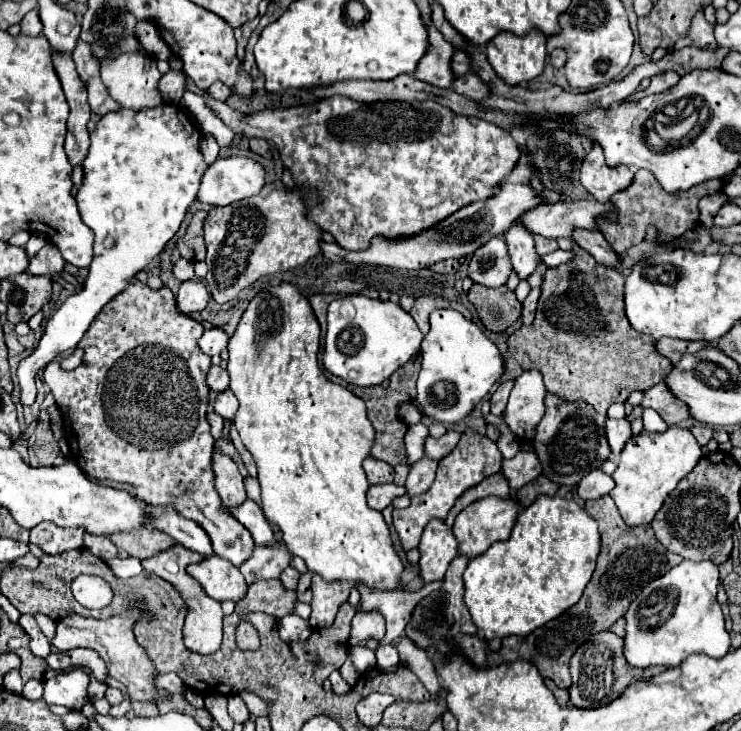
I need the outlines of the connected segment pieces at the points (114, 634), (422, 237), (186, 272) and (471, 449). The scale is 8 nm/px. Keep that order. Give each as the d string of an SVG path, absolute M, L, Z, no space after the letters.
M130 601L130 607L124 613L114 615L106 621L96 621L96 619L80 617L80 615L66 615L64 619L56 621L56 635L50 643L60 651L68 651L68 649L76 649L76 647L94 649L106 661L110 677L114 677L128 689L130 699L154 703L156 697L162 697L164 693L154 689L154 677L156 677L154 665L148 659L146 651L136 643L134 633L132 633L134 623L138 623L142 617L144 617L144 611L138 601Z
M502 183L498 193L494 193L490 199L476 201L472 205L462 207L460 211L456 211L448 219L440 221L436 227L422 231L420 235L414 235L408 239L396 239L396 241L376 237L376 239L372 239L368 249L358 251L358 253L346 251L346 249L338 247L336 243L320 243L320 251L324 253L324 257L328 257L332 261L368 263L368 265L382 265L382 267L394 267L394 269L424 269L424 267L444 261L444 259L458 259L464 255L472 255L478 247L482 247L492 237L504 235L508 231L508 227L512 227L512 223L516 223L520 219L520 215L524 215L528 209L532 209L544 201L546 199L528 185Z
M178 259L176 265L174 265L174 269L172 269L172 273L174 273L174 277L180 283L194 279L194 267L192 267L192 263L188 259Z
M468 429L462 433L456 449L440 459L438 463L438 471L436 471L436 479L432 483L432 487L424 493L424 495L414 495L410 497L410 505L406 509L394 509L392 517L394 517L394 529L398 533L400 545L404 551L410 551L418 545L420 535L424 531L424 527L428 525L430 519L444 519L446 513L450 511L450 507L454 505L454 501L470 487L478 485L480 481L484 481L486 477L494 475L500 471L502 465L502 453L498 451L496 443L492 443L488 437L478 435L476 431Z

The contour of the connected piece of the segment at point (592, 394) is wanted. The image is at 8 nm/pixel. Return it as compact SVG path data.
M558 239L558 243L560 243L560 249L564 249L564 251L574 251L574 257L572 257L572 261L568 261L566 265L546 271L544 281L542 281L542 293L540 293L540 299L538 299L538 309L536 309L534 323L529 326L521 326L520 329L508 339L508 347L510 347L512 357L522 365L524 371L536 369L536 371L542 373L544 385L546 385L548 393L558 395L558 397L564 399L564 401L580 401L580 399L584 399L584 403L590 403L598 413L604 415L606 409L608 409L612 403L624 403L626 397L628 397L632 391L646 391L646 389L654 387L656 383L664 381L664 377L666 377L668 371L672 369L672 363L670 363L666 357L662 357L660 353L656 353L656 349L654 349L654 339L652 339L652 337L640 335L640 333L636 333L636 331L630 327L630 323L628 323L628 319L626 319L626 315L624 315L624 299L622 299L622 297L624 297L624 293L622 293L622 291L624 291L624 275L622 275L618 269L614 271L614 267L598 265L598 263L592 259L592 255L586 253L584 249L580 249L574 241L560 241L560 239Z

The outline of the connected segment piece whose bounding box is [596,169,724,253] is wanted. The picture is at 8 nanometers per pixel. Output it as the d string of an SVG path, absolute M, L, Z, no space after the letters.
M636 171L634 181L628 189L612 195L610 203L614 205L614 209L618 211L618 219L610 221L604 215L596 217L596 225L602 231L602 235L606 237L606 241L610 243L610 247L616 253L626 251L628 247L640 243L646 235L646 227L654 225L658 229L658 235L662 241L672 241L680 235L684 235L690 229L696 229L700 225L700 213L698 213L698 201L706 195L716 195L720 193L724 187L724 181L714 179L708 183L700 183L698 187L692 187L690 191L678 191L678 193L666 193L660 183L656 183L656 177L650 171Z

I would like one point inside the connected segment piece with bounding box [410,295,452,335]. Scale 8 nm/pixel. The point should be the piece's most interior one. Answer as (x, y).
(424, 306)

